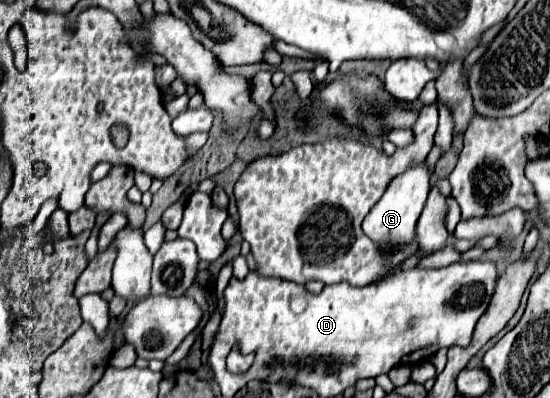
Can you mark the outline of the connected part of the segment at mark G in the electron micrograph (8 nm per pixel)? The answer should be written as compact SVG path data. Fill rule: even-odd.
M419 162L419 164L411 164L403 174L395 176L391 180L391 184L387 186L385 194L381 196L381 200L371 208L371 212L365 216L363 220L363 232L375 240L375 242L399 242L399 244L407 244L415 238L415 226L419 220L419 214L425 206L427 194L431 190L429 184L429 168L427 162Z

